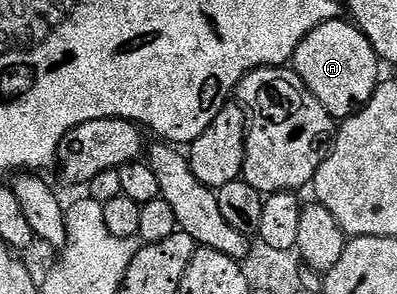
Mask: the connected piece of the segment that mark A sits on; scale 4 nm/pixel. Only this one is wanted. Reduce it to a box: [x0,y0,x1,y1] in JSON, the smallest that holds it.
[292,17,380,121]

